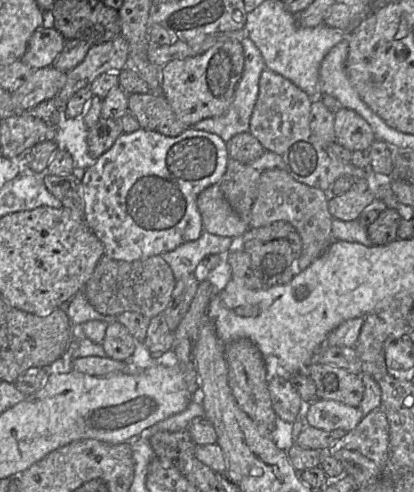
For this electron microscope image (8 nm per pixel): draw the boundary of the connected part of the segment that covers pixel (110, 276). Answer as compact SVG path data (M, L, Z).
M104 255L83 291L89 303L101 314L116 316L122 312L137 312L153 318L168 306L176 282L171 267L160 255L135 261L115 260Z

